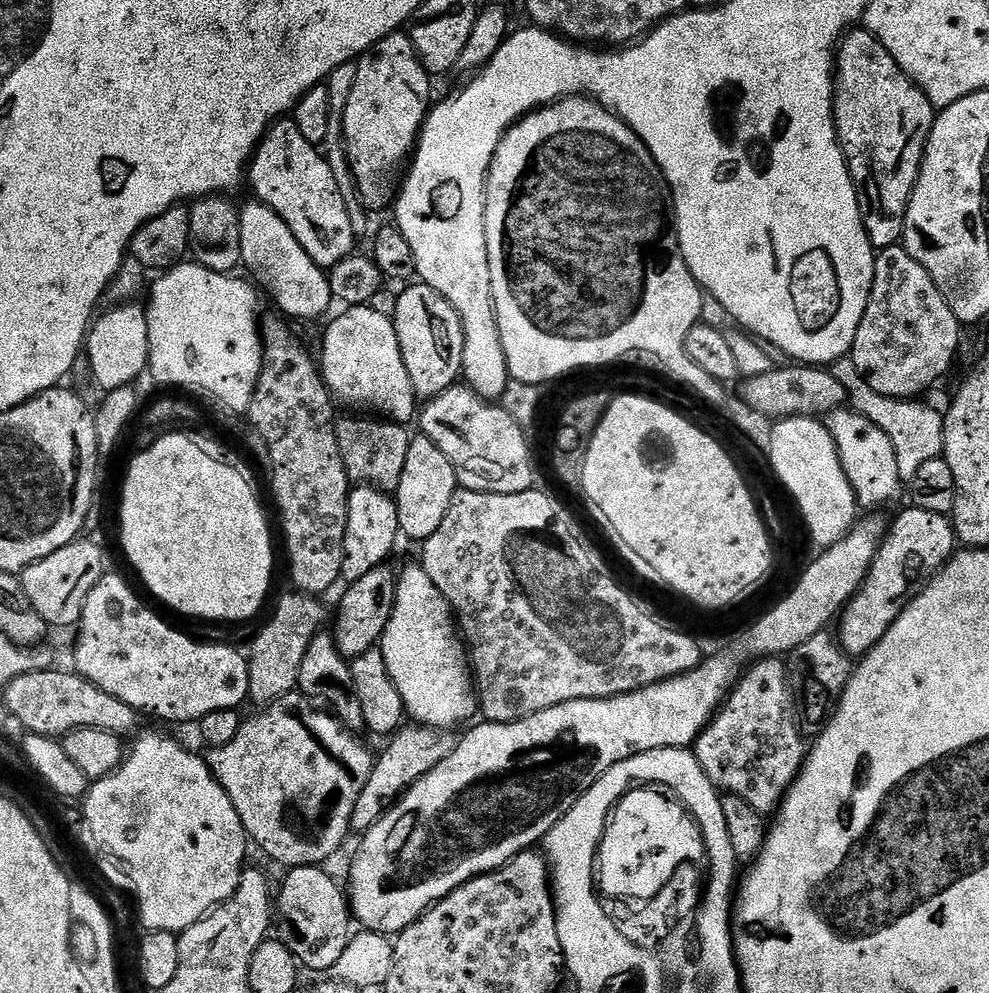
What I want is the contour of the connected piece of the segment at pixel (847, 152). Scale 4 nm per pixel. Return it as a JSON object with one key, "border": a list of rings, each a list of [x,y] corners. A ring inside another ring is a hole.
{"border":[[[863,26],[853,27],[840,41],[832,109],[844,160],[856,183],[866,234],[877,250],[897,247],[904,239],[906,210],[937,113],[923,90],[894,62],[886,46]]]}

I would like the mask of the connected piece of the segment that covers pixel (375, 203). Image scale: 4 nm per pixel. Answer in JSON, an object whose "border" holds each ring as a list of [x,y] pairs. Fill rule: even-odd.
{"border":[[[403,31],[392,32],[379,40],[371,50],[355,61],[355,65],[354,86],[350,90],[350,102],[346,102],[344,111],[344,145],[348,147],[350,170],[356,179],[356,191],[359,192],[365,209],[384,208],[387,204],[389,207],[402,187],[402,173],[413,155],[420,132],[424,129],[424,119],[433,103],[434,80],[416,53],[411,35]]]}

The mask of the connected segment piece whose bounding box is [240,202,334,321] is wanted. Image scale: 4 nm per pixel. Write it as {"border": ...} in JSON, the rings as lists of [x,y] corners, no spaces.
{"border":[[[259,202],[251,203],[240,208],[243,267],[248,267],[256,275],[255,283],[268,291],[269,298],[281,308],[279,311],[285,317],[296,321],[316,320],[326,315],[328,307],[334,304],[328,272],[314,263],[306,250],[302,250],[290,226],[286,226],[272,208]]]}

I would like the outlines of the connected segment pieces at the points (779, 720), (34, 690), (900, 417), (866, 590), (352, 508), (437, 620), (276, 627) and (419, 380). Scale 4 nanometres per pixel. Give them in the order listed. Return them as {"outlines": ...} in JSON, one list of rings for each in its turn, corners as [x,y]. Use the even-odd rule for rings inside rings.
{"outlines":[[[[780,658],[757,659],[741,675],[732,693],[720,705],[719,712],[708,721],[694,745],[698,762],[715,788],[729,796],[737,796],[761,814],[772,814],[779,809],[788,788],[799,776],[806,755],[805,733],[798,719],[798,700],[792,690],[789,669],[786,664],[784,668],[784,662]]],[[[41,670],[22,674],[3,689],[3,707],[7,708],[13,721],[17,720],[22,727],[28,728],[24,730],[33,736],[53,738],[63,738],[76,728],[106,730],[121,738],[131,737],[137,731],[138,714],[126,706],[126,702],[114,698],[114,694],[106,694],[106,690],[94,686],[75,671],[56,671]]],[[[850,358],[836,361],[831,365],[831,374],[846,386],[848,399],[853,409],[865,414],[871,413],[871,408],[880,408],[878,423],[880,428],[894,442],[894,454],[898,454],[898,474],[901,481],[911,482],[914,474],[918,474],[918,469],[926,462],[941,459],[944,450],[944,412],[941,409],[931,408],[924,402],[913,402],[912,400],[895,400],[889,396],[880,396],[858,374],[858,366]]],[[[908,506],[890,524],[884,543],[876,554],[876,560],[864,579],[864,585],[838,617],[840,647],[849,657],[863,658],[871,648],[884,640],[886,633],[891,632],[899,621],[902,610],[908,607],[908,602],[919,597],[925,584],[939,574],[941,568],[952,559],[957,548],[956,529],[948,516]]],[[[356,486],[348,494],[348,521],[346,522],[346,542],[344,543],[344,575],[348,582],[366,578],[374,569],[381,567],[392,552],[396,539],[401,539],[400,523],[395,499],[389,493],[380,491],[375,486]]],[[[419,563],[399,573],[396,601],[378,647],[386,658],[386,670],[390,670],[394,686],[398,686],[398,694],[402,694],[405,713],[411,719],[413,716],[417,725],[456,730],[459,724],[467,725],[467,720],[477,715],[474,673],[452,607]]],[[[295,594],[296,596],[284,596],[276,613],[268,620],[268,625],[256,636],[252,644],[252,656],[247,657],[248,662],[248,694],[254,701],[257,700],[260,706],[275,704],[282,697],[287,696],[298,685],[298,670],[302,670],[302,658],[306,658],[306,650],[310,642],[316,637],[317,632],[325,627],[324,608],[321,601],[315,596],[307,594]]],[[[416,282],[401,292],[404,293],[396,300],[400,317],[397,315],[394,323],[398,346],[402,350],[402,362],[406,362],[410,386],[417,397],[421,401],[429,402],[461,379],[464,370],[462,322],[454,306],[450,306],[450,302],[446,302],[446,298],[435,292],[429,284]]]]}

